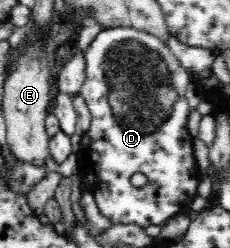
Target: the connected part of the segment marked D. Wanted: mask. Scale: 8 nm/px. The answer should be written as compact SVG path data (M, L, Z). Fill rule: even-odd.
M129 26L101 30L100 33L94 37L92 43L88 45L88 49L86 49L85 53L85 61L86 79L84 79L80 94L92 115L92 122L90 129L88 129L81 138L80 150L76 152L79 171L77 177L83 179L83 183L85 183L86 187L89 187L89 191L92 192L99 210L106 217L111 217L114 224L137 223L142 227L148 227L149 225L161 225L177 214L186 213L189 209L189 205L197 197L196 189L198 189L201 175L196 166L196 157L194 157L194 147L192 146L194 145L195 138L190 135L190 131L188 131L188 127L186 127L186 125L188 125L188 115L190 115L191 110L186 100L186 87L188 87L188 83L191 82L190 73L180 64L180 61L172 54L166 42L160 39L158 35L148 34L148 32ZM134 173L144 173L144 175L146 175L147 182L144 186L136 188L130 183L130 177L132 177Z

